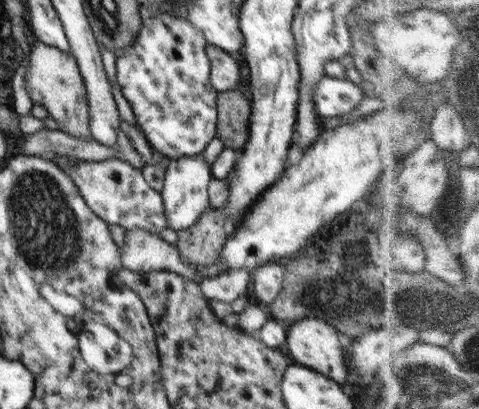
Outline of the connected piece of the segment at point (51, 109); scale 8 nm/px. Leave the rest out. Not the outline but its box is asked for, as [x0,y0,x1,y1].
[24,40,92,139]

